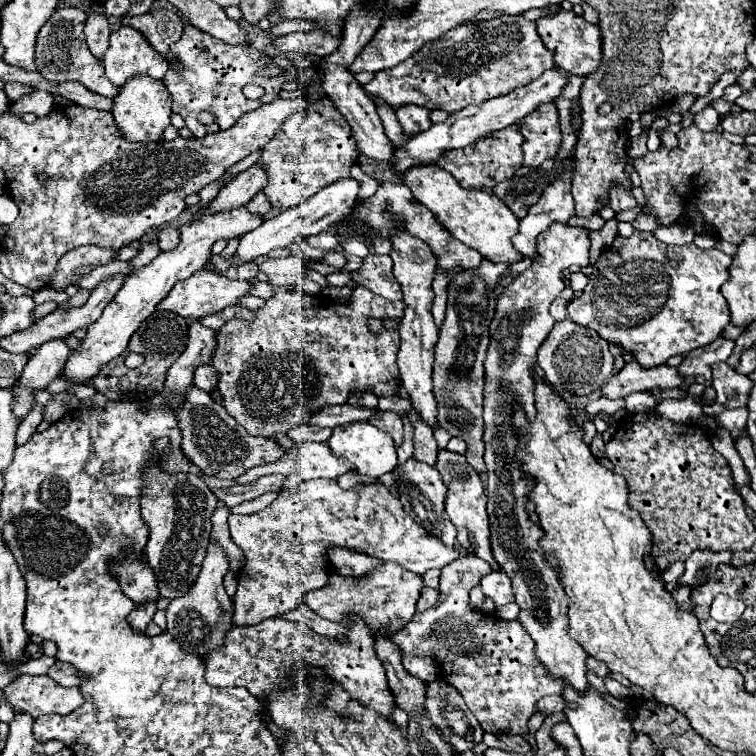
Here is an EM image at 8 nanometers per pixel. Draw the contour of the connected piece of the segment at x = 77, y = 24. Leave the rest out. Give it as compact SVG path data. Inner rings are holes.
M58 6L52 16L46 20L42 30L38 32L36 38L36 68L38 72L50 80L50 82L80 82L84 88L114 98L120 88L116 88L106 76L104 76L104 66L102 60L96 60L88 52L86 40L84 40L84 22L86 14L80 8L72 6Z

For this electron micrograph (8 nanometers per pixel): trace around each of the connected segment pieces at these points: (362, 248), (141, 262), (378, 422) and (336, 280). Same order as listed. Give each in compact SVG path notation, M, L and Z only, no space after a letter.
M349 240L345 246L344 251L353 255L358 255L361 258L365 258L368 255L368 248L365 244L358 242L357 240Z
M144 244L144 246L140 248L140 252L138 252L138 256L132 260L134 270L138 270L138 268L142 268L142 266L150 264L158 254L160 254L158 244Z
M378 410L378 414L370 422L376 428L388 432L396 446L402 446L402 442L404 442L404 438L402 438L402 420L400 420L400 416L396 412L382 412L382 410Z
M336 270L336 272L328 274L328 282L330 282L332 286L350 286L350 282L352 282L352 272Z

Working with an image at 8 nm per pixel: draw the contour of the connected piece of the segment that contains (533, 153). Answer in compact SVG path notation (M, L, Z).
M554 102L540 104L534 112L530 112L522 122L518 132L524 136L522 152L524 152L524 166L540 166L546 158L556 156L560 150L560 116L556 116L556 106Z

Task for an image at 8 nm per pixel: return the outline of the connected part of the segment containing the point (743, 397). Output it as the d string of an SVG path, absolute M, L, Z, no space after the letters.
M720 362L712 366L712 386L716 390L716 402L714 406L704 408L708 416L730 408L746 408L748 390L752 390L752 380L748 380L748 376L742 376L726 362Z

